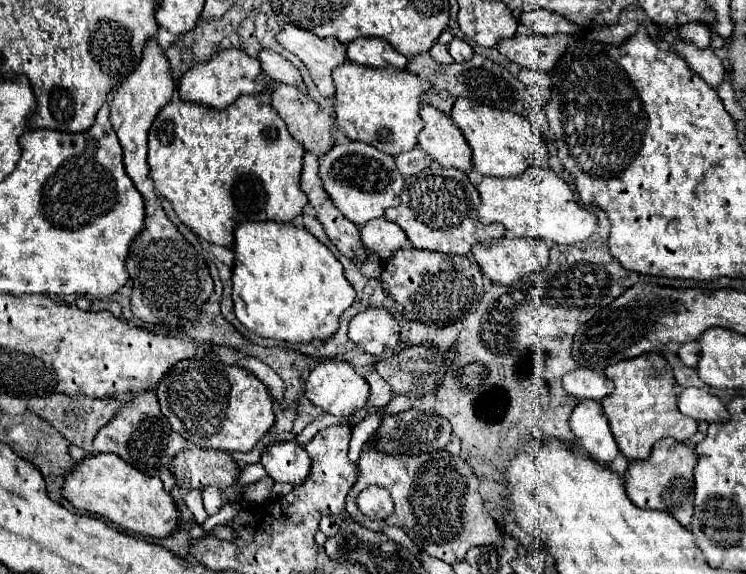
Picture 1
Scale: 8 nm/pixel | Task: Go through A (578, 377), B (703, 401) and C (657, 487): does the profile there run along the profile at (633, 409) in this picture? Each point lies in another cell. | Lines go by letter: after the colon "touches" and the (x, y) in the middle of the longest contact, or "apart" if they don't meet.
A: touches (613, 385)
B: touches (680, 410)
C: touches (658, 440)

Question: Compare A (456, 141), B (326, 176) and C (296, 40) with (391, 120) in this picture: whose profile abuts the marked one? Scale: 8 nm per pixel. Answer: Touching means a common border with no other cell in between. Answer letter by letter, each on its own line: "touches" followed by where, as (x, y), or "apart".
A: touches (421, 121)
B: touches (373, 146)
C: touches (333, 78)

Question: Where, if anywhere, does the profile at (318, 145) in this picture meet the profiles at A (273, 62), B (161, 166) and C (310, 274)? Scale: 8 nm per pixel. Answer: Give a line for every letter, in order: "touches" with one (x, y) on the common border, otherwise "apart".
A: touches (293, 86)
B: touches (285, 124)
C: apart

